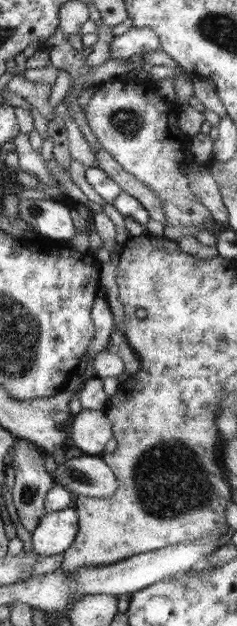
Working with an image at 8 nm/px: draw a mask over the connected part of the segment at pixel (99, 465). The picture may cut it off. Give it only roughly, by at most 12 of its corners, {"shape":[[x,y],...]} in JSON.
{"shape":[[101,456],[57,462],[55,483],[90,500],[113,496],[117,476]]}

